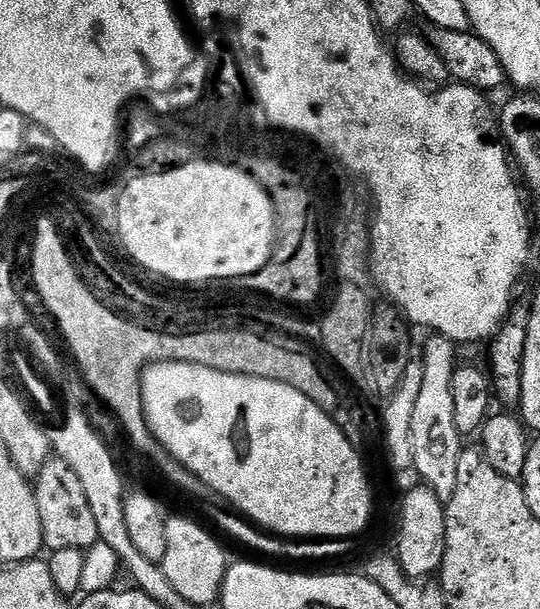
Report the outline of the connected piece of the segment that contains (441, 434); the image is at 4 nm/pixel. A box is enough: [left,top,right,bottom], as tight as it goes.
[411,335,465,502]

